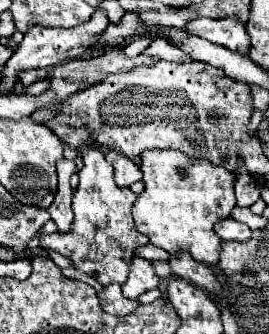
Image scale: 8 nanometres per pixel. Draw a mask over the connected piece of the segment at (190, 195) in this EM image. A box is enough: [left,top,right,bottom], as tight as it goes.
[133,149,237,265]

